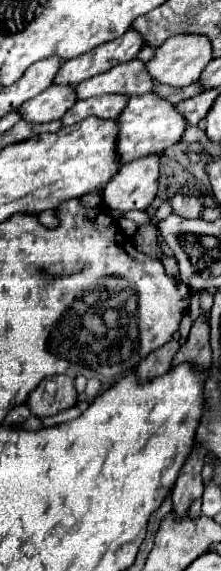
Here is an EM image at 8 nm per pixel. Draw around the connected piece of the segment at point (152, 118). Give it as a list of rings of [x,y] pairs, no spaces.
[[[146,93],[146,95],[140,95],[140,97],[130,97],[128,105],[124,107],[124,111],[116,119],[116,123],[118,123],[116,153],[118,153],[120,165],[126,165],[134,159],[148,157],[152,153],[164,151],[166,147],[178,143],[184,129],[186,129],[186,121],[174,109],[174,105],[168,103],[166,99],[154,95],[154,93]]]

